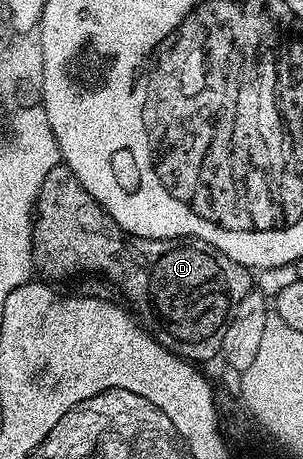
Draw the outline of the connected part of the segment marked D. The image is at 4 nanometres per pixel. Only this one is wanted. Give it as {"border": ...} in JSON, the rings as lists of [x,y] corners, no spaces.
{"border":[[[59,164],[55,168],[51,168],[51,172],[47,172],[47,177],[45,177],[43,184],[39,188],[39,196],[35,203],[35,217],[33,218],[33,264],[36,273],[45,280],[53,280],[49,278],[73,278],[76,274],[98,274],[99,277],[106,278],[115,289],[121,290],[122,296],[126,298],[124,301],[132,307],[141,325],[148,330],[156,342],[163,344],[171,353],[177,354],[180,358],[184,358],[194,364],[202,364],[201,362],[207,361],[208,358],[214,357],[216,359],[220,355],[225,326],[229,323],[232,312],[239,304],[239,300],[243,300],[243,296],[247,296],[251,292],[250,271],[235,260],[231,260],[231,256],[219,252],[219,248],[215,248],[211,244],[201,242],[198,238],[144,238],[142,234],[128,234],[94,200],[91,192],[87,192],[87,188],[83,188],[83,184],[79,184],[75,172],[71,172],[68,165],[65,164]]]}

